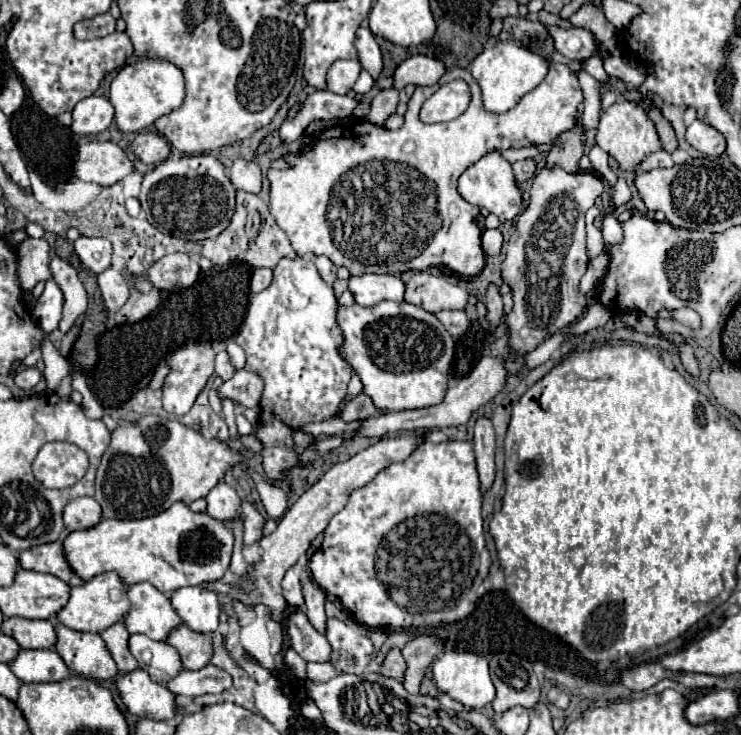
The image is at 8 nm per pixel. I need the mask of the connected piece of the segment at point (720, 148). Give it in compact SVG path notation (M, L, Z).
M695 120L687 128L687 142L705 156L721 156L725 152L723 134L701 120Z

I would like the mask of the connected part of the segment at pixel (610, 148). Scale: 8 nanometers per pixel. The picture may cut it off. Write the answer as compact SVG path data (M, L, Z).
M615 102L601 114L601 122L597 126L597 146L601 146L609 156L613 156L623 170L635 170L637 164L651 152L661 148L661 140L657 136L655 124L647 116L647 112L637 102Z

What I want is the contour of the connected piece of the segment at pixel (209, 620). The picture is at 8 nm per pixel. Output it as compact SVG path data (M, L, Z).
M185 586L171 594L171 606L193 632L211 634L219 626L219 596L205 586Z

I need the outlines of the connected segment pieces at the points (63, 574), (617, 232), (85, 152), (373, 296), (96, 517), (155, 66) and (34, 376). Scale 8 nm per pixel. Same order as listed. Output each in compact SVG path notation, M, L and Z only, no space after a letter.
M51 542L51 544L39 544L31 546L27 550L21 550L17 554L19 566L25 570L35 570L35 572L45 572L61 578L69 586L83 584L83 580L71 572L71 568L65 564L63 552L61 552L61 542Z
M607 214L603 220L603 238L607 244L621 244L623 242L623 228L619 224L619 220L615 218L615 214Z
M91 140L87 144L79 144L71 172L85 182L111 186L131 174L133 164L115 142Z
M361 274L349 278L349 292L359 306L373 306L381 300L401 302L405 284L393 274Z
M79 496L65 506L63 514L67 530L85 530L101 520L101 506L91 496Z
M143 60L141 64L123 66L115 76L115 80L111 82L111 96L109 96L121 132L139 132L151 126L165 112L179 108L183 98L185 90L183 90L181 70L173 68L173 64L169 62L153 62L153 60Z
M33 366L33 368L25 368L25 370L17 372L15 384L17 384L19 388L23 388L23 390L31 390L31 388L39 382L39 378L41 378L41 374L39 374L39 370Z

